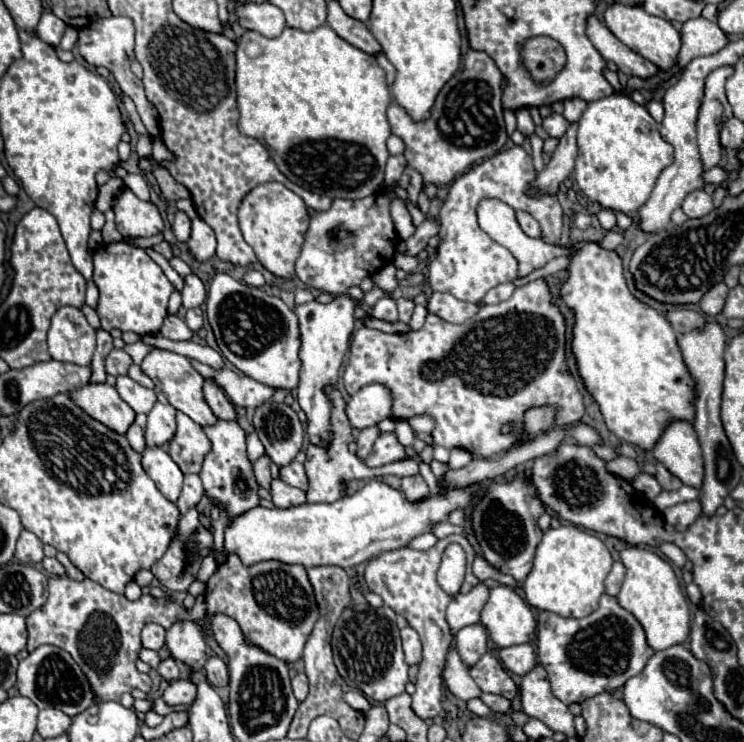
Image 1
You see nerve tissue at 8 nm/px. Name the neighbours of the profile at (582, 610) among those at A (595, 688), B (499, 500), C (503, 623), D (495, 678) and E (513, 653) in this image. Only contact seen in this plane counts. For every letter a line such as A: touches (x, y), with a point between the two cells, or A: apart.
A: touches (573, 617)
B: touches (532, 564)
C: touches (528, 603)
D: apart
E: apart

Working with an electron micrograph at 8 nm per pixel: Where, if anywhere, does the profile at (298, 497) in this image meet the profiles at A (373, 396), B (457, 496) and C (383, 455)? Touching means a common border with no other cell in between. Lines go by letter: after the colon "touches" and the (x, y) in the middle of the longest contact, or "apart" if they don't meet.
A: apart
B: touches (289, 507)
C: apart

